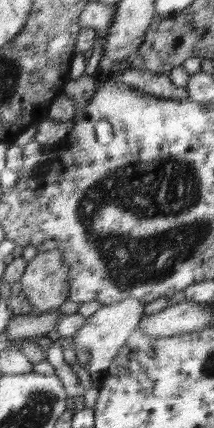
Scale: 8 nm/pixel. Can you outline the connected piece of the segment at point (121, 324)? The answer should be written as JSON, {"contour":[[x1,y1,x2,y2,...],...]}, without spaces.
{"contour":[[128,297,128,299,112,305,103,306,96,310,92,316,86,318,86,324,72,336,75,348,86,348,90,352,87,370,92,374,92,382,98,385,99,377,112,363,119,349,125,344,129,336,138,328,138,322,144,318,144,303,140,299]]}

